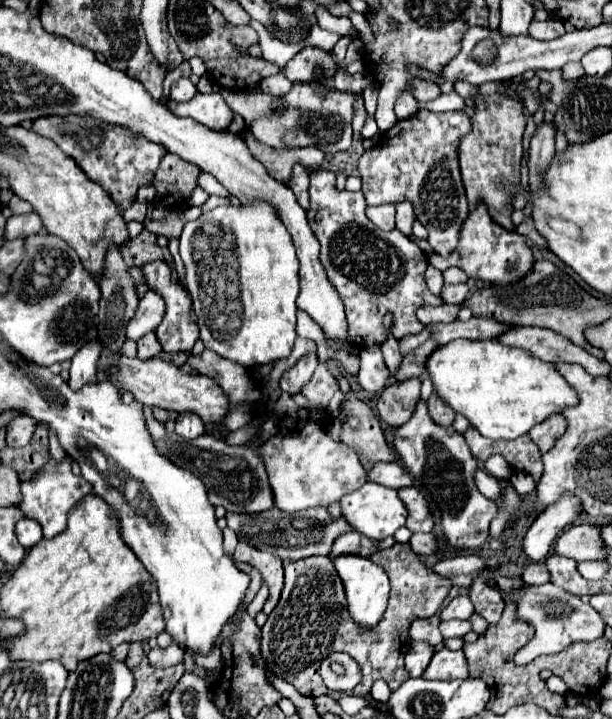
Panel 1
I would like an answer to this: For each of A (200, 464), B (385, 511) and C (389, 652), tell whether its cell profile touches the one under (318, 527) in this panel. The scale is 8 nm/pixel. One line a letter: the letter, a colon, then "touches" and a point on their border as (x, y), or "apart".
A: touches (249, 512)
B: touches (346, 522)
C: touches (303, 558)

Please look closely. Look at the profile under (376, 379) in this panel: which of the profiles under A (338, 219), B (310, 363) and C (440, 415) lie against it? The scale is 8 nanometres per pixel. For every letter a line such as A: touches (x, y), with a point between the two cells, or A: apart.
A: touches (370, 343)
B: apart
C: apart

